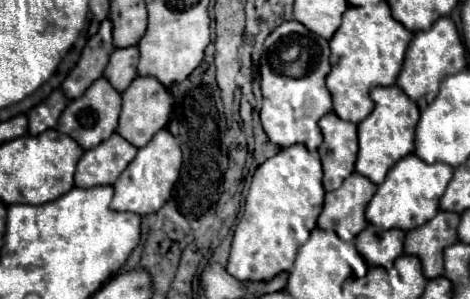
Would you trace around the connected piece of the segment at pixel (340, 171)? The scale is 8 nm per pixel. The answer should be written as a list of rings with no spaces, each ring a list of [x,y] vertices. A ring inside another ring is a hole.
[[[327,113],[319,127],[323,131],[323,143],[319,147],[323,163],[323,187],[335,191],[353,173],[357,159],[357,125],[339,119],[335,113]]]

